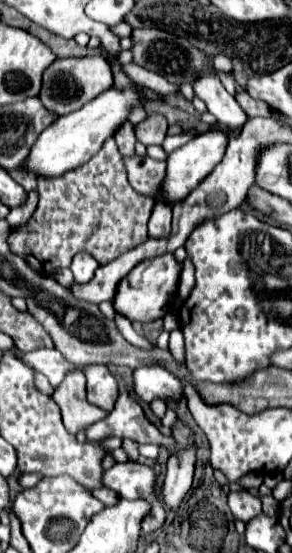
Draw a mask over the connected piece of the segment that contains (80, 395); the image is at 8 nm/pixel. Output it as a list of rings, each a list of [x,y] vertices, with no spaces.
[[[70,373],[66,381],[62,381],[62,387],[56,387],[54,401],[62,409],[64,425],[66,429],[76,435],[80,429],[104,419],[108,411],[94,407],[86,401],[86,379],[84,373]]]

